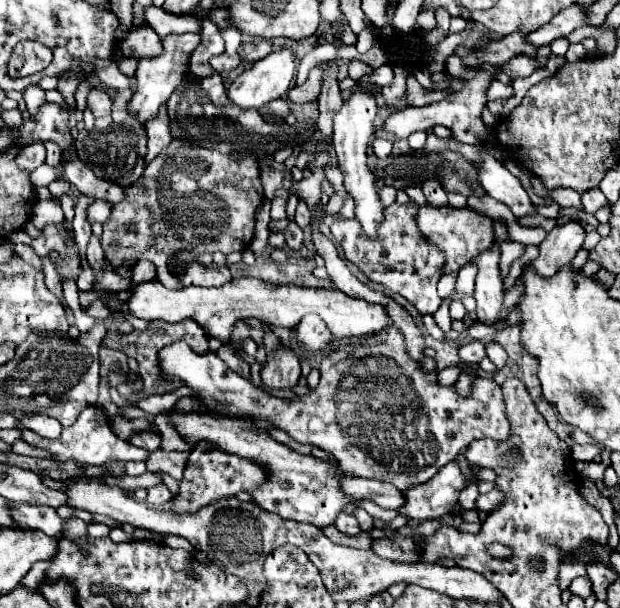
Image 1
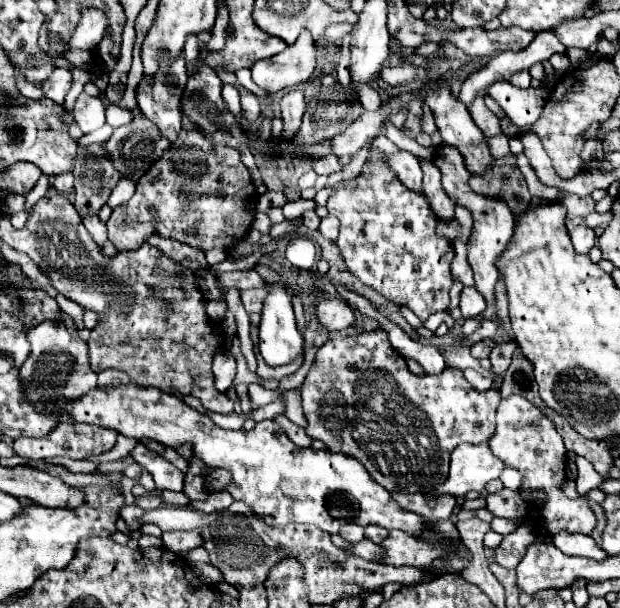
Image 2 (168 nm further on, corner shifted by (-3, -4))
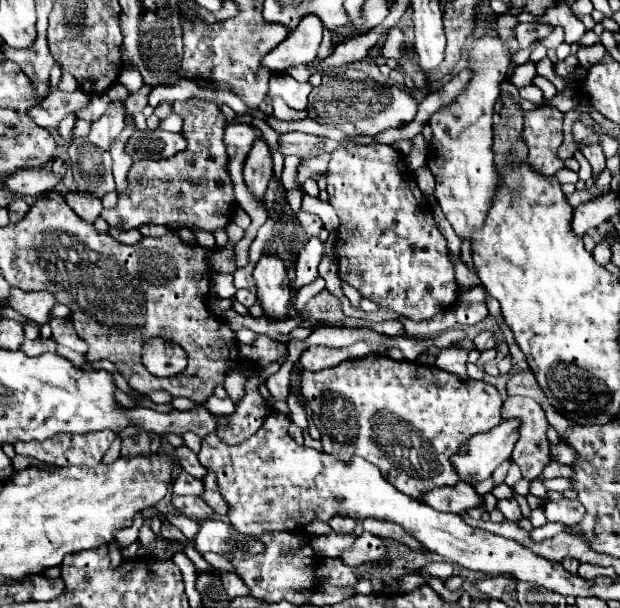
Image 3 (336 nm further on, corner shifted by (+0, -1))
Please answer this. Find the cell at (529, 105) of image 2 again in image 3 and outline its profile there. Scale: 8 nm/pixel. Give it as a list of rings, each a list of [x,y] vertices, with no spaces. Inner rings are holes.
[[[526,85],[526,87],[522,87],[520,89],[520,97],[522,99],[528,99],[528,101],[532,101],[532,103],[542,103],[544,101],[544,95],[542,95],[542,91],[536,87],[536,85]]]

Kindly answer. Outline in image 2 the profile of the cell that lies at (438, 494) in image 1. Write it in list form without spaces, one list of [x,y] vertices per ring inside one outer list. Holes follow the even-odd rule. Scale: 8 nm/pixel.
[[[487,442],[459,444],[451,454],[449,478],[431,494],[453,494],[459,498],[471,490],[481,492],[489,480],[501,476],[503,468],[505,464],[491,452]]]

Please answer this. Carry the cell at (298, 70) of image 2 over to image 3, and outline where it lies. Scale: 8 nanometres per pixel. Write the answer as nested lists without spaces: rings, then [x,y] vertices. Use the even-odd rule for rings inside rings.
[[[304,17],[276,49],[262,57],[262,67],[270,69],[272,73],[280,73],[298,65],[314,65],[314,59],[318,57],[318,47],[322,43],[322,27],[324,25],[318,17]]]

